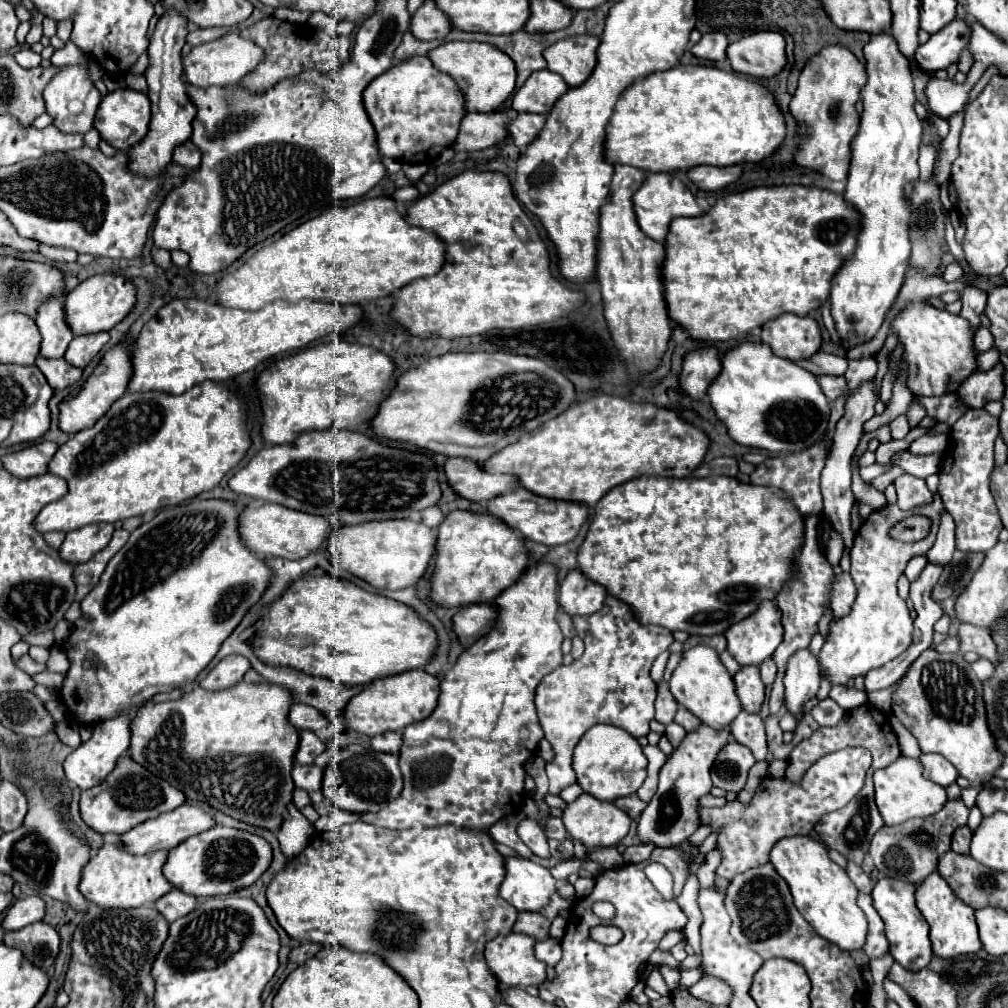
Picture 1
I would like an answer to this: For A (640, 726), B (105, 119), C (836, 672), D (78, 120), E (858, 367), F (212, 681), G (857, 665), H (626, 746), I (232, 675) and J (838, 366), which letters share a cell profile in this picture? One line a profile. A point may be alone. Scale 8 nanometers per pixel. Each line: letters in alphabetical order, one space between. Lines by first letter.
A
B
C G
D
E
F I
H
J

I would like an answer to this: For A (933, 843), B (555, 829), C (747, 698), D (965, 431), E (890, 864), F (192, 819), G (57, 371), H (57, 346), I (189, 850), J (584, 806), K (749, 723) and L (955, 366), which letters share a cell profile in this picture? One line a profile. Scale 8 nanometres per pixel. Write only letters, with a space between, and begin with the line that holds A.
A E
B
C
D
F
G
H
I
J
K
L

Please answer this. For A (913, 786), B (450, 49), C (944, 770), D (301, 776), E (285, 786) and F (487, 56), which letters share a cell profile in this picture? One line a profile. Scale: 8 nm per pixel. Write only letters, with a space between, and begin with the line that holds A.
A
B F
C
D
E

